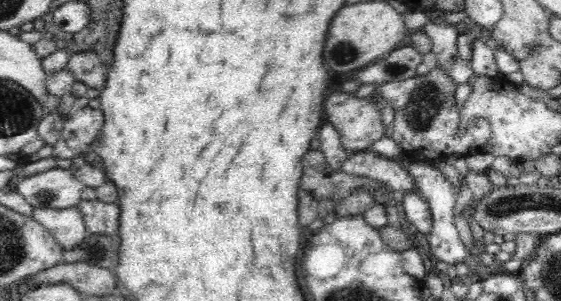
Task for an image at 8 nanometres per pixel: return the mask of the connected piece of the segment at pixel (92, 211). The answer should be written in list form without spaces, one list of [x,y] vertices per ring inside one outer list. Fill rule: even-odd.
[[[90,200],[90,202],[80,202],[76,206],[82,210],[86,218],[86,228],[88,234],[106,234],[108,238],[118,236],[120,230],[120,218],[122,218],[122,208],[114,202],[102,202],[102,200]]]

